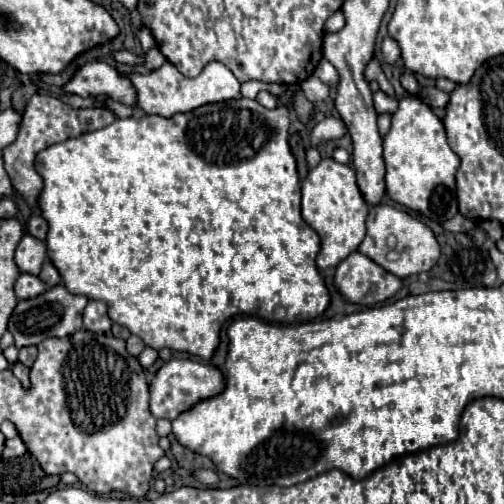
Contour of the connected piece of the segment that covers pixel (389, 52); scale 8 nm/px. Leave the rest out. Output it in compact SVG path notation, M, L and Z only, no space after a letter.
M386 37L386 39L382 41L382 55L384 55L384 61L386 61L386 63L394 63L394 61L400 57L400 47L398 47L396 39Z

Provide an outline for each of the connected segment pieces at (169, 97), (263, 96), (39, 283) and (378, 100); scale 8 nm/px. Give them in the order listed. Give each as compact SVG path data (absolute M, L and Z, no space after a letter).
M164 63L160 69L150 71L148 75L142 73L128 73L122 77L128 77L134 87L136 87L136 99L138 99L138 107L144 109L144 113L148 115L160 115L160 117L172 117L176 113L188 113L194 111L196 107L202 107L206 103L218 103L218 101L228 101L228 99L238 99L240 97L240 83L238 79L232 75L230 69L226 69L222 63L208 63L204 67L204 71L194 77L188 79L184 77L172 63Z
M260 91L260 93L256 95L256 101L262 103L264 107L268 107L268 109L274 109L274 107L280 103L280 97L278 97L278 95L272 95L270 91Z
M22 273L14 285L18 299L32 299L32 297L44 293L44 289L46 289L44 281L38 275L30 275L30 273Z
M376 91L374 107L378 113L394 113L398 109L398 99L392 95L386 95L384 91Z

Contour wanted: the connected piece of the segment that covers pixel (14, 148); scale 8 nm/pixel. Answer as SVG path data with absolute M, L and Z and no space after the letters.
M36 93L36 95L28 101L28 105L26 105L26 109L24 109L22 123L20 123L20 131L18 131L16 141L2 149L4 167L6 167L8 177L12 179L14 189L24 197L24 201L26 201L30 207L38 209L38 199L40 199L44 181L42 181L42 177L40 177L40 175L36 173L36 169L34 169L34 159L36 159L36 155L38 155L42 149L46 149L46 147L50 147L50 145L54 145L54 143L60 143L60 141L78 137L78 135L88 133L88 131L102 129L102 127L110 125L114 119L116 119L116 115L114 115L110 109L106 109L106 107L74 109L74 107L70 107L68 103L60 101L58 97Z

